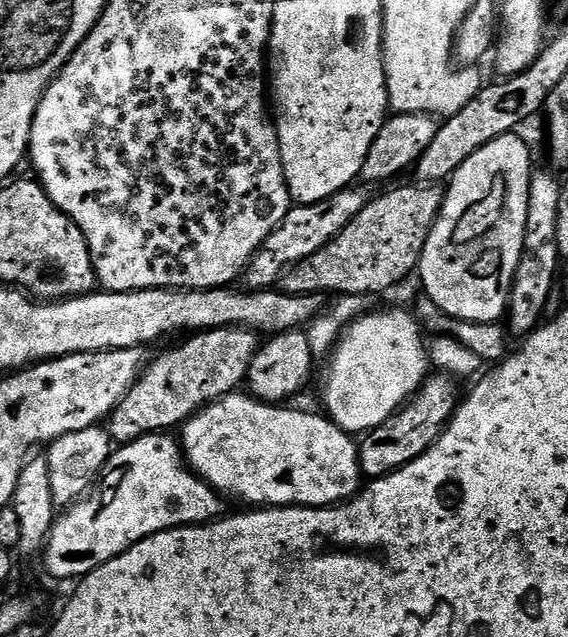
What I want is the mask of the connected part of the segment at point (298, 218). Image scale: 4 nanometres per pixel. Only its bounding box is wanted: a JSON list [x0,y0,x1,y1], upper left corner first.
[243,188,370,291]

